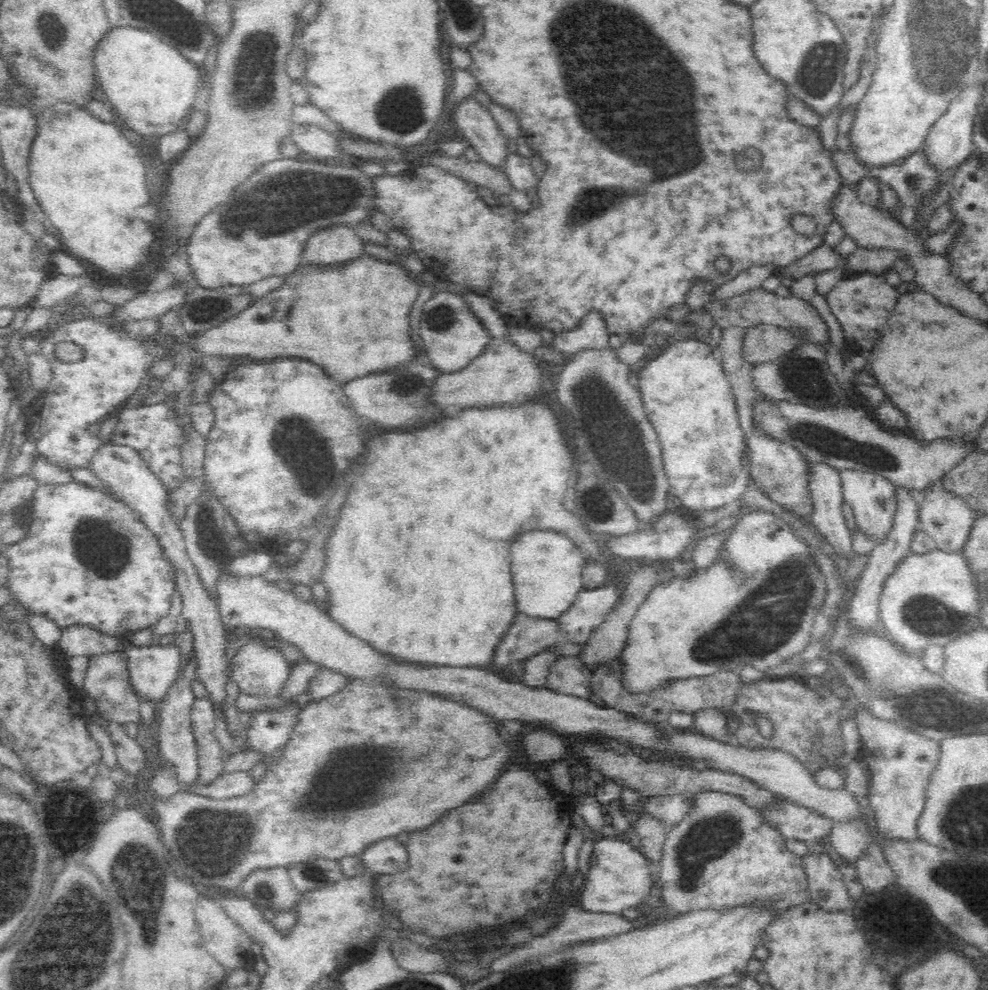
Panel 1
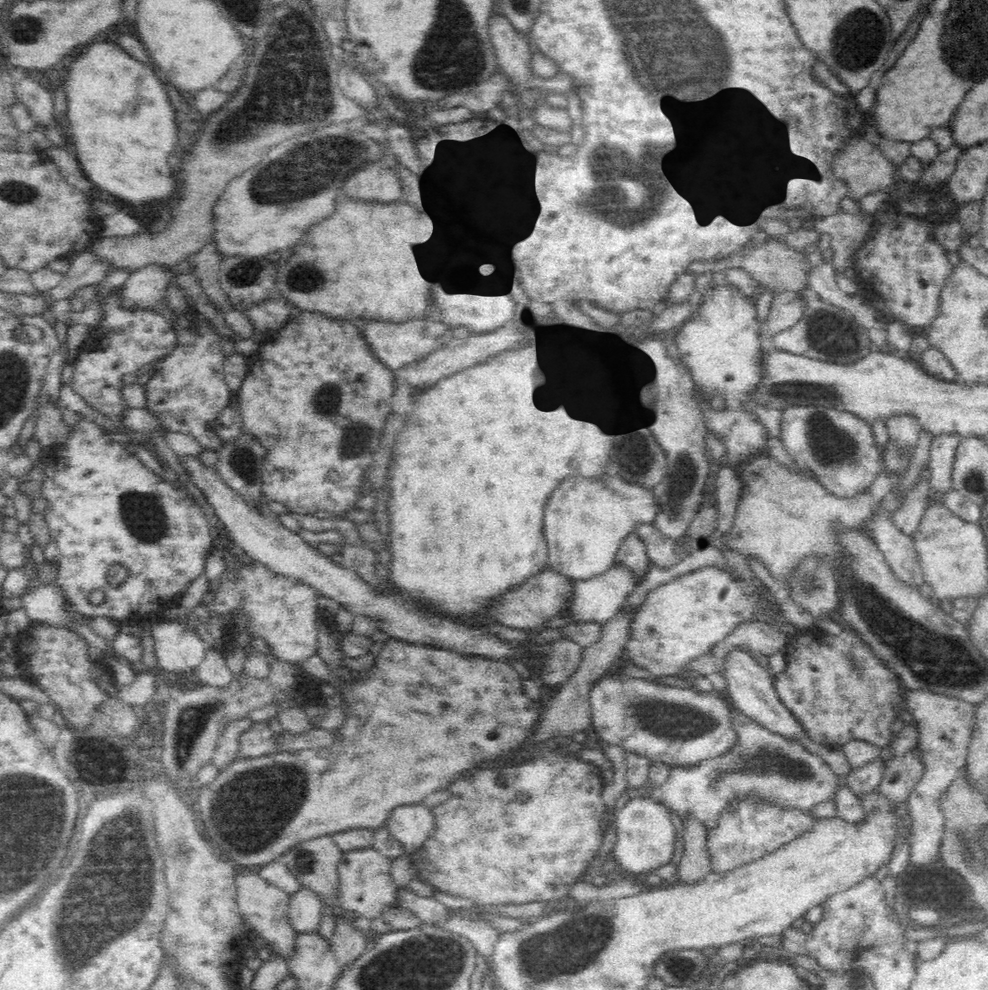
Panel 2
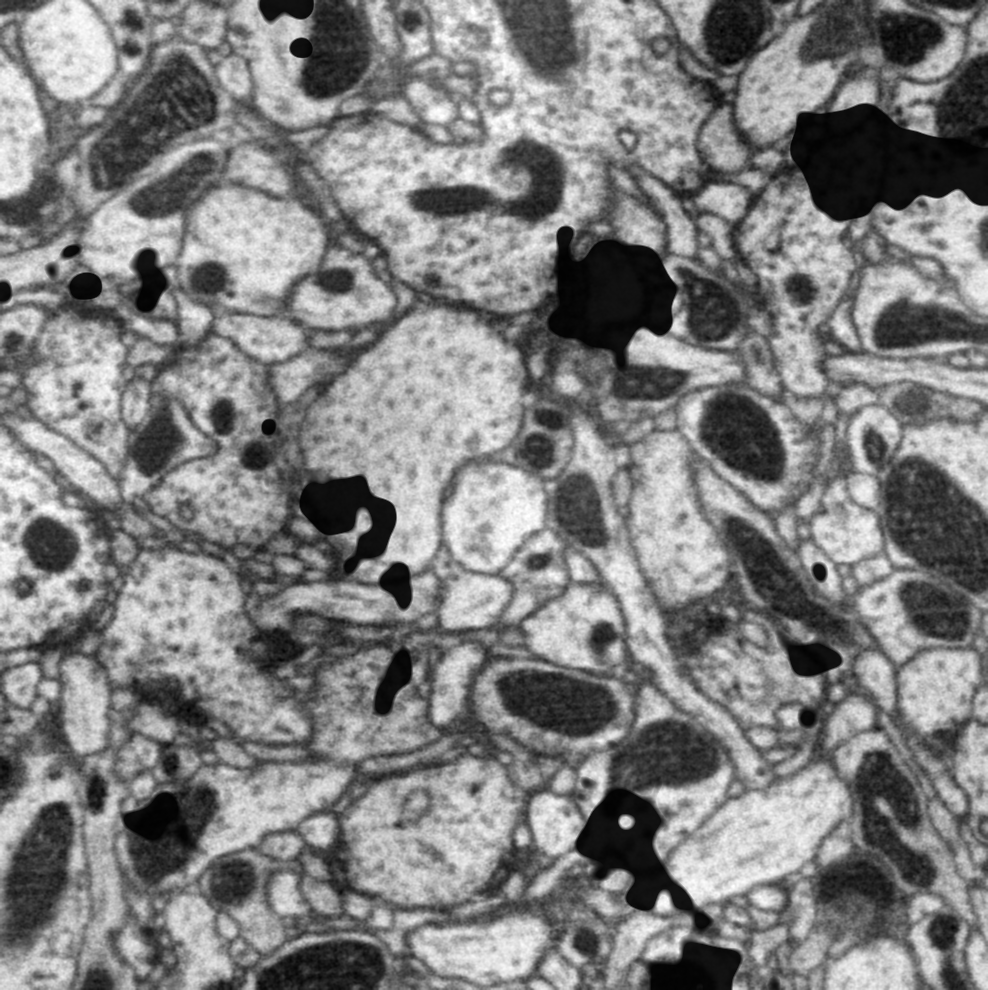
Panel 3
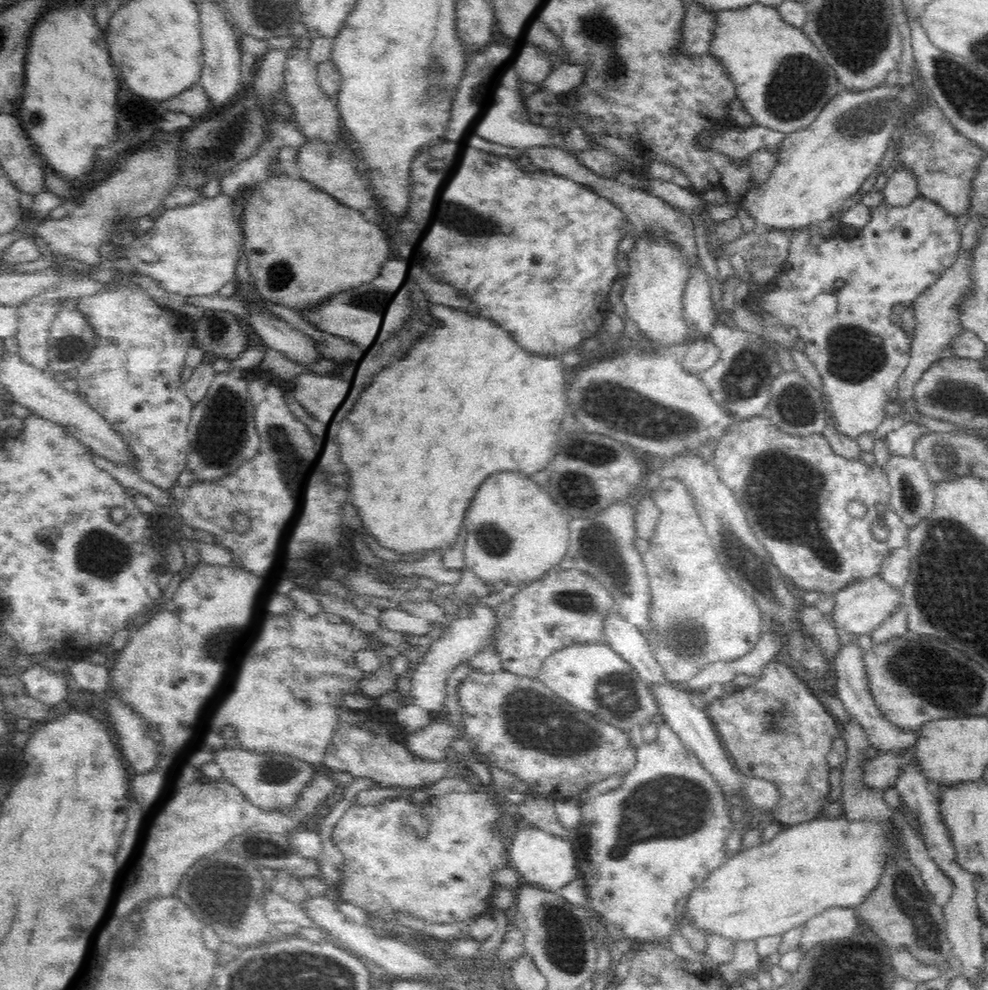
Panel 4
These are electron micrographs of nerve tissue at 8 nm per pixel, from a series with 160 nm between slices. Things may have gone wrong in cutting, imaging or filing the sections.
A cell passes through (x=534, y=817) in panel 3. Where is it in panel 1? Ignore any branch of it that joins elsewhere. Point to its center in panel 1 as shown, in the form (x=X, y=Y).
(x=619, y=879)

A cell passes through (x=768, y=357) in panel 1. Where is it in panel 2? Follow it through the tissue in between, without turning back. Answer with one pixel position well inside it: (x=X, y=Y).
(x=788, y=307)

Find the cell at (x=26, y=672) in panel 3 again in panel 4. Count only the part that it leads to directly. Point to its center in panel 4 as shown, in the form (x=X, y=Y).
(x=51, y=688)

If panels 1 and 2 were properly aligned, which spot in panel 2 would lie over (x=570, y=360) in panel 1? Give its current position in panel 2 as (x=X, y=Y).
(x=615, y=324)

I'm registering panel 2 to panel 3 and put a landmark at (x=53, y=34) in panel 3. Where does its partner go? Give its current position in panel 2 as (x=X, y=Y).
(x=167, y=17)

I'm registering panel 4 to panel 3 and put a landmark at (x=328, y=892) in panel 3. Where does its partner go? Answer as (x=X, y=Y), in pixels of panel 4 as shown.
(x=321, y=907)

